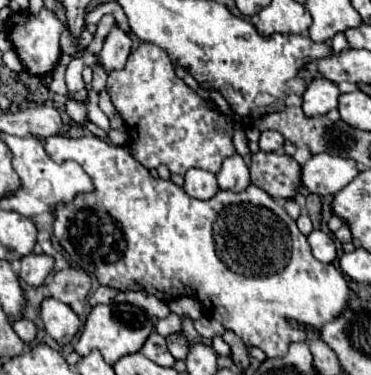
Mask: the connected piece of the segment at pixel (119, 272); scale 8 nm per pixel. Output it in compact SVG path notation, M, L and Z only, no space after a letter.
M50 135L50 137L38 137L38 141L44 145L46 153L50 155L52 161L76 161L78 165L82 165L82 169L88 173L88 177L94 181L94 193L82 193L82 197L74 197L74 201L70 201L70 205L58 205L58 209L54 211L54 237L58 241L58 245L62 247L66 259L70 261L72 267L78 267L86 273L90 273L92 277L98 279L100 285L106 285L110 289L116 289L116 291L146 291L148 295L156 295L160 297L162 301L172 301L172 299L178 299L178 297L196 297L202 305L202 311L204 315L216 319L218 323L224 325L224 329L230 329L234 331L244 343L252 345L252 347L260 347L268 359L274 359L274 357L284 357L286 355L286 349L290 343L294 341L306 341L306 333L304 331L298 331L298 329L292 329L286 319L296 319L304 325L308 325L310 329L320 329L324 323L332 321L334 317L338 317L344 307L346 307L346 301L348 301L348 295L350 295L350 287L344 279L344 275L340 271L336 271L336 267L332 263L322 263L318 261L312 253L310 253L310 245L306 241L306 237L298 231L296 227L296 221L290 219L290 215L284 211L282 203L272 199L266 191L258 189L256 185L248 185L244 191L240 193L234 193L234 191L218 191L212 199L208 201L200 201L200 199L194 199L190 195L186 195L186 191L182 187L178 187L176 183L172 181L164 181L164 179L154 179L148 175L148 169L142 167L130 153L126 147L116 147L100 137L78 137L78 139L72 139L72 137L64 137L64 135Z

